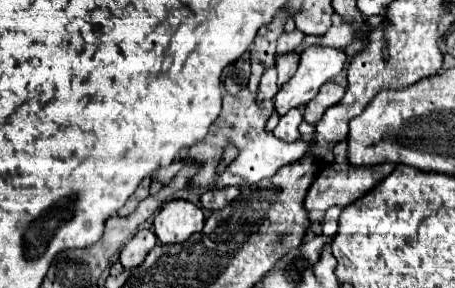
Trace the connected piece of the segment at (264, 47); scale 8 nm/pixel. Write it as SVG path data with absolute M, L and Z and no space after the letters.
M277 16L269 26L261 28L253 48L251 48L251 78L249 78L249 90L257 92L257 84L261 74L267 68L275 66L275 46L279 36L283 34L283 26L285 26L285 18Z

